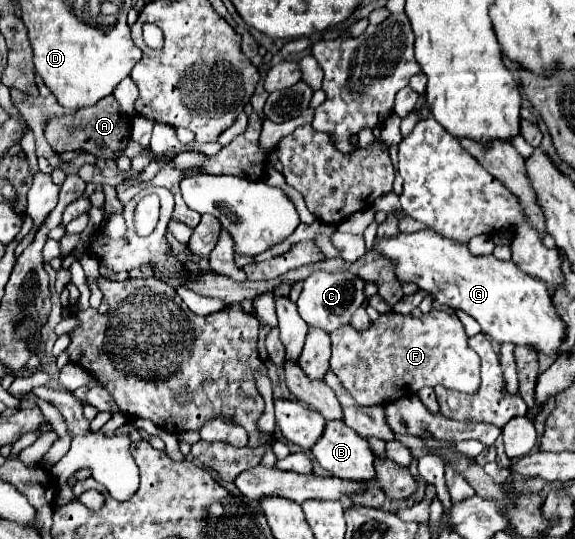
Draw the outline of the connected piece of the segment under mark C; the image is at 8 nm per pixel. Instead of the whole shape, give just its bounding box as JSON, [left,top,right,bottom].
[297,273,365,333]

